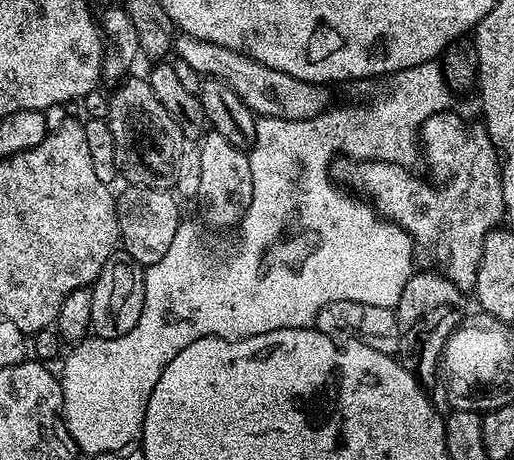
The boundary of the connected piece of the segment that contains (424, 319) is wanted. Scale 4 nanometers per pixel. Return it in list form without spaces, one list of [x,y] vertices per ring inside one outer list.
[[[423,271],[420,275],[419,272],[412,274],[401,289],[401,297],[393,308],[400,336],[415,335],[415,351],[419,354],[419,360],[416,361],[414,370],[423,381],[436,378],[439,354],[443,351],[445,341],[455,332],[465,315],[464,292],[446,275],[432,271]]]

